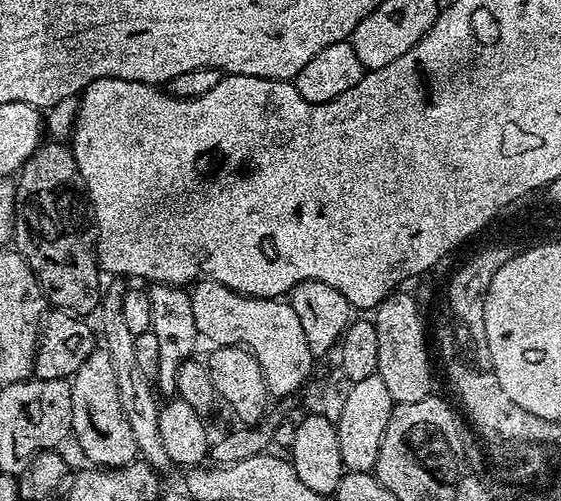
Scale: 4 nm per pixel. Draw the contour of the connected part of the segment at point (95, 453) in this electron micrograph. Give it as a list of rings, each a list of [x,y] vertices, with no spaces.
[[[96,347],[95,352],[81,362],[81,370],[77,370],[70,381],[73,398],[71,431],[73,440],[87,455],[86,463],[97,468],[120,468],[135,461],[139,447],[133,438],[133,430],[129,430],[129,422],[125,422],[121,394],[117,392],[117,373],[113,370],[113,358],[109,358],[107,349]]]

